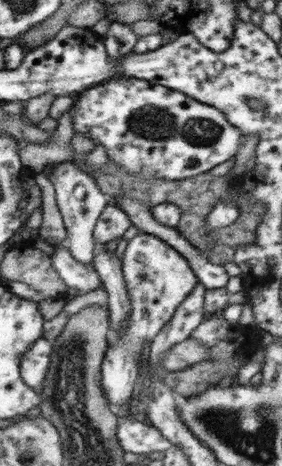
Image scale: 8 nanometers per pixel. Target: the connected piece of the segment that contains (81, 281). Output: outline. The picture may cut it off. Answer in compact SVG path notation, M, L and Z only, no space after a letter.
M60 243L51 249L54 252L54 265L65 278L66 285L78 288L81 293L98 289L100 286L105 287L102 285L102 281L100 281L100 277L98 277L93 265L82 265L70 253L64 243Z

